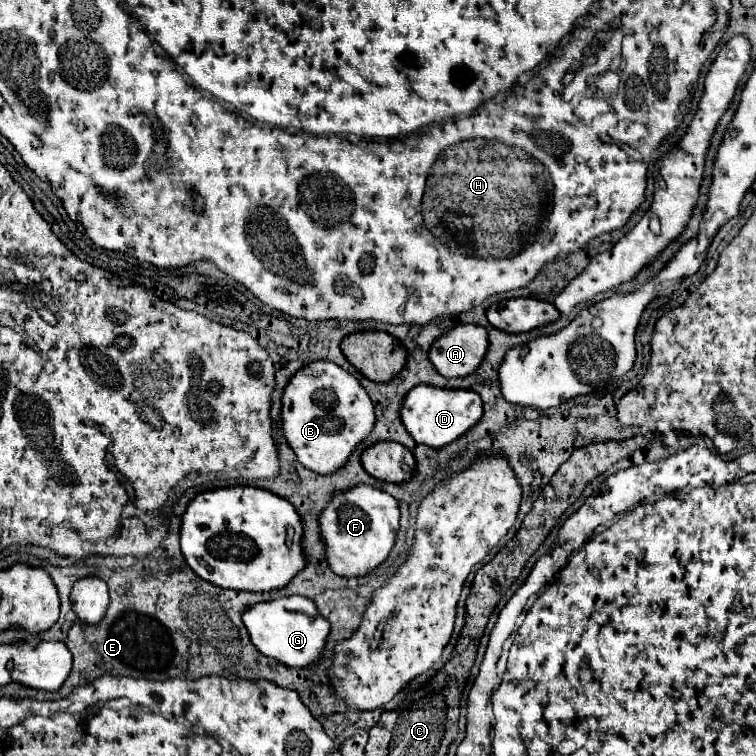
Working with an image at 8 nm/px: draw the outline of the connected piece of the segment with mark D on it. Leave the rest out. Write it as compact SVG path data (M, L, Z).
M420 384L412 388L402 402L400 420L408 434L418 442L432 448L442 448L444 444L460 438L466 434L482 416L482 400L478 394L470 390L450 390L450 388L438 388Z

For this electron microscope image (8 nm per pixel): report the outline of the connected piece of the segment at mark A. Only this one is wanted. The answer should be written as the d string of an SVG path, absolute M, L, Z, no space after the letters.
M456 324L428 350L428 358L442 376L468 376L486 354L486 330L476 324Z

